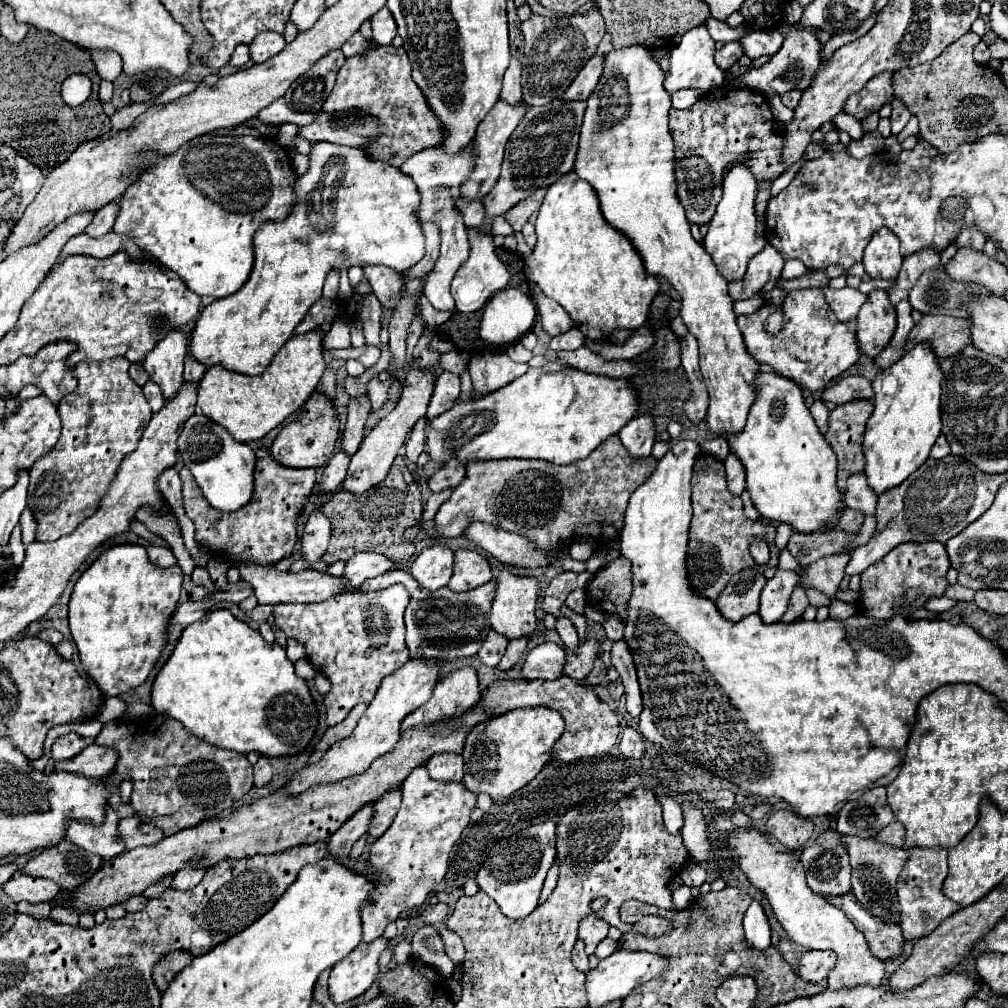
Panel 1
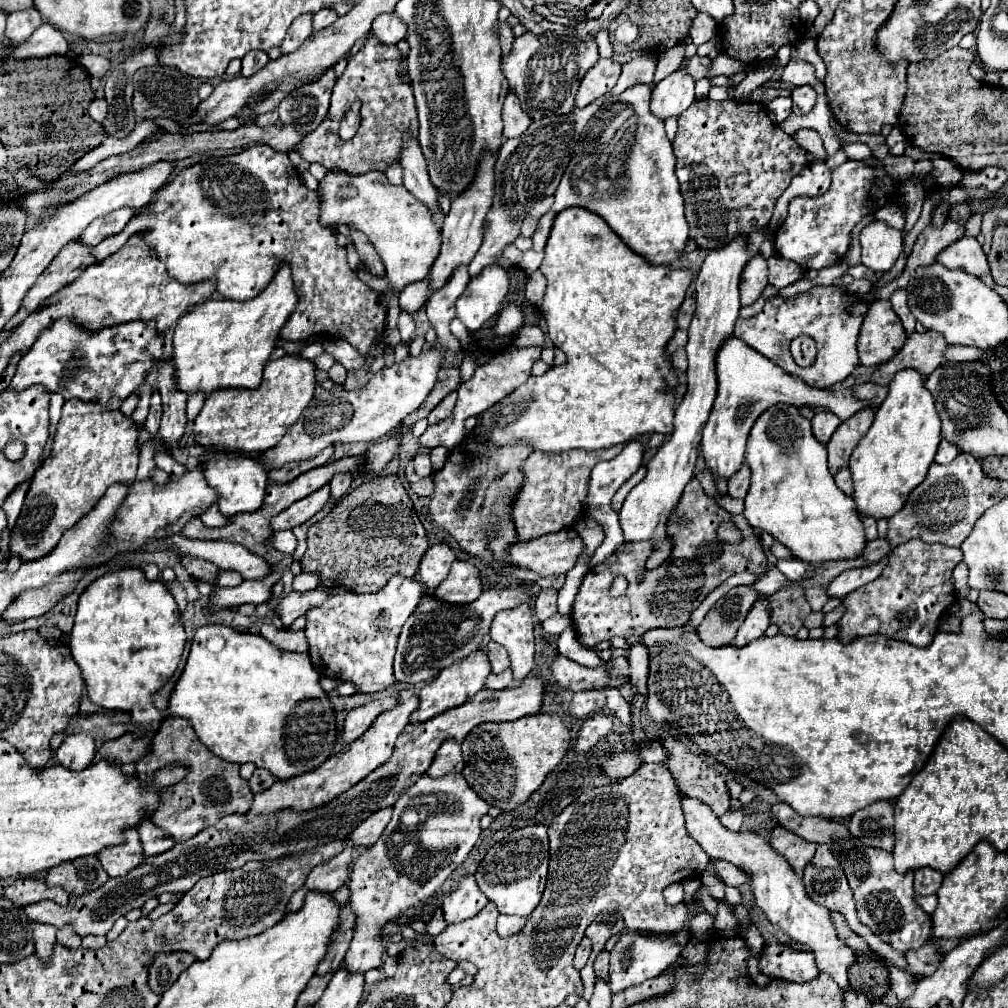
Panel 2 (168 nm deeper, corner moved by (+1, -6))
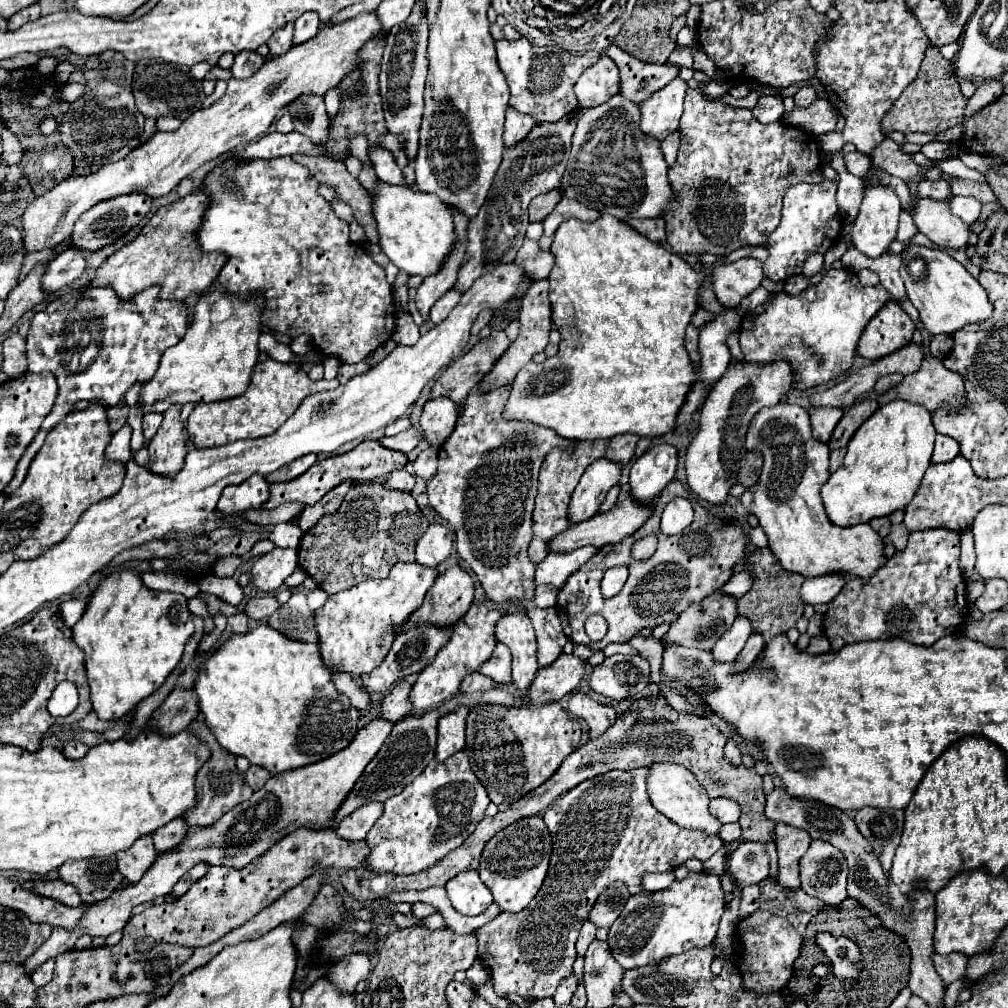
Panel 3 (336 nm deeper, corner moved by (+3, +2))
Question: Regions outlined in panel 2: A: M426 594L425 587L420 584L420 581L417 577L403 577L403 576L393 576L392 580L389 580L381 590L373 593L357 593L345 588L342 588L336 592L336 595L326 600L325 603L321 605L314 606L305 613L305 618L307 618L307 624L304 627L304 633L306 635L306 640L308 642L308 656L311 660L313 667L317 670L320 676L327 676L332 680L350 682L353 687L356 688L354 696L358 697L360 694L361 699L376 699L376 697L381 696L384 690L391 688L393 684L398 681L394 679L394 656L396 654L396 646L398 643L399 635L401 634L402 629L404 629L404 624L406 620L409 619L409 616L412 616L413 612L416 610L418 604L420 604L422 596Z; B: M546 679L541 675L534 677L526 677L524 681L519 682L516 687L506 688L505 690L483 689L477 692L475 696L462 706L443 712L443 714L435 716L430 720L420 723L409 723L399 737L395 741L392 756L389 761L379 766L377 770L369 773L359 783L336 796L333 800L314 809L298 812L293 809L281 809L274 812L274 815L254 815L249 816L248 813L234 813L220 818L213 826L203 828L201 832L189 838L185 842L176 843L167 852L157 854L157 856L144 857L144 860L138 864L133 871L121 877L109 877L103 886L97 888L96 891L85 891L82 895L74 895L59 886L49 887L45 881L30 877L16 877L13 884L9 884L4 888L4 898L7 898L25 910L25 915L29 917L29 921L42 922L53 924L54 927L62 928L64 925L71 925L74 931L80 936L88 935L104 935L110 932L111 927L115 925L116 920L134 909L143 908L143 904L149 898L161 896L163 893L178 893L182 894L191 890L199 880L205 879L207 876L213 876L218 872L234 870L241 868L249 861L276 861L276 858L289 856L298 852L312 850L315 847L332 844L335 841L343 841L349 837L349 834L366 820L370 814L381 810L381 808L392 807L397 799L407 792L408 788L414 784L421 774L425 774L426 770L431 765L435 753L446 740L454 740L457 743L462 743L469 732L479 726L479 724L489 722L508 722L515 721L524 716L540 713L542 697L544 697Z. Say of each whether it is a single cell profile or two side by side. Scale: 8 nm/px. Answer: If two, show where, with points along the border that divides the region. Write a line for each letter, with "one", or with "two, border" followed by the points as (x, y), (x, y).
A: one
B: two, border (70, 893), (67, 902), (63, 904), (52, 900), (42, 900), (28, 903), (24, 908)

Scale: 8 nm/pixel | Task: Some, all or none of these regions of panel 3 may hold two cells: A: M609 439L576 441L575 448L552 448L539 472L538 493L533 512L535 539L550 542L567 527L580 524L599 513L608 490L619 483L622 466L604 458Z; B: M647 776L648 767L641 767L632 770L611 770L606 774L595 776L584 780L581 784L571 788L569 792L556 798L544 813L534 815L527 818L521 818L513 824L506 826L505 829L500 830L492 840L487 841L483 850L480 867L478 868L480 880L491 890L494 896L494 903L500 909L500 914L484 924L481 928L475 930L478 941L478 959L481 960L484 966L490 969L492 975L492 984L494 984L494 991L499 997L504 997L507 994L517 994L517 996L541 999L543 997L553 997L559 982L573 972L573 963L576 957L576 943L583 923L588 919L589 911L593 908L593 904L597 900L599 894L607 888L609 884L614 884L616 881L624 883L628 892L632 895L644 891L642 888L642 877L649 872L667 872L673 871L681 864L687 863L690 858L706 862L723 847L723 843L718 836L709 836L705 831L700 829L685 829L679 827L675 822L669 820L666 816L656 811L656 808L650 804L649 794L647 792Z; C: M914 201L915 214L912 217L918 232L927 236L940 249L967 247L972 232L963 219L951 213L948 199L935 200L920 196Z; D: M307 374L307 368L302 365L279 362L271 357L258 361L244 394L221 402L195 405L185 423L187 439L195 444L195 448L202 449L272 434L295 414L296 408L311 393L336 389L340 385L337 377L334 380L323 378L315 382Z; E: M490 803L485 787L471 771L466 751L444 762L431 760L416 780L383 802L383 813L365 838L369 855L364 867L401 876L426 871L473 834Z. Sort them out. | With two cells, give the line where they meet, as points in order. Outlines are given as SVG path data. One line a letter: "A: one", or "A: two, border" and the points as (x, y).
A: two, border (603, 457), (595, 459), (582, 472), (570, 495), (566, 508), (566, 519), (570, 526)
B: two, border (541, 814), (552, 841), (545, 877), (538, 892), (525, 907), (516, 912), (500, 913)
C: one
D: one
E: one

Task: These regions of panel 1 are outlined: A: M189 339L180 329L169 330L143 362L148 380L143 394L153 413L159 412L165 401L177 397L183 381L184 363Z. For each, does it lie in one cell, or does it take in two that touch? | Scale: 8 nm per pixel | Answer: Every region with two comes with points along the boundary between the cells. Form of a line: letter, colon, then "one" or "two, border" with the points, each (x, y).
A: two, border (149, 379), (159, 387), (165, 400)

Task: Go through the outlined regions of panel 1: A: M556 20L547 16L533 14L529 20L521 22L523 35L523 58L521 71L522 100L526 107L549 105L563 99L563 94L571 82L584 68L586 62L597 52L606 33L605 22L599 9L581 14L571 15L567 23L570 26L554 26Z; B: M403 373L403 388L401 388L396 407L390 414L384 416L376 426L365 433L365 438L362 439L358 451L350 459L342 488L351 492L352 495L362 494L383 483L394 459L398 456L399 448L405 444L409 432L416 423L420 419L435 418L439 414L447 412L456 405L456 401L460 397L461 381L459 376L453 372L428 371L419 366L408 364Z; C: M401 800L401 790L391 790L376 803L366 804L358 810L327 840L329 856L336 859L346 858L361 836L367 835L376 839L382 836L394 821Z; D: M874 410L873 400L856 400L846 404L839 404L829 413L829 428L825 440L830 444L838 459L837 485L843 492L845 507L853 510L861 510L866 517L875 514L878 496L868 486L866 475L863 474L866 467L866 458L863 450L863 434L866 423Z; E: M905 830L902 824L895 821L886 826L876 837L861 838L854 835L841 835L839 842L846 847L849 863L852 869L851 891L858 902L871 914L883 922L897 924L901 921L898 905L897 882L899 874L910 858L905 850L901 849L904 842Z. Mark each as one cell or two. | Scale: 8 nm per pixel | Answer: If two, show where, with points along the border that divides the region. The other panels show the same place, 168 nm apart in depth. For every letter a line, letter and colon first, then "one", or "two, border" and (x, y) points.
A: one
B: two, border (437, 372), (433, 392), (426, 408), (426, 417)
C: two, border (374, 803), (367, 825), (367, 834)
D: two, border (862, 472), (852, 473), (846, 479), (844, 493)
E: two, border (874, 838), (887, 843), (900, 848)

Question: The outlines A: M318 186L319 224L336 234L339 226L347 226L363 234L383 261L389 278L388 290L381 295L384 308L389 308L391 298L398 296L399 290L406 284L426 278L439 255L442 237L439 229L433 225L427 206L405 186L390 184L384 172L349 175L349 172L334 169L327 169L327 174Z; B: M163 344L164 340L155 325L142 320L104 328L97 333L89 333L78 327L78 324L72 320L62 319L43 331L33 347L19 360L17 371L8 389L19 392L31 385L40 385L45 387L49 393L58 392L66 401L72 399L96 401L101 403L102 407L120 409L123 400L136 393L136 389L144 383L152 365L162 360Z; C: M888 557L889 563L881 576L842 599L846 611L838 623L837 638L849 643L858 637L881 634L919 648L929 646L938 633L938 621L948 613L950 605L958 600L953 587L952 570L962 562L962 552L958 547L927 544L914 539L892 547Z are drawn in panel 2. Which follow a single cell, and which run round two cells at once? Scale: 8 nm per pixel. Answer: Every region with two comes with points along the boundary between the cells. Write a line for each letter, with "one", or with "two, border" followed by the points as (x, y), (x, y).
A: one
B: one
C: one

